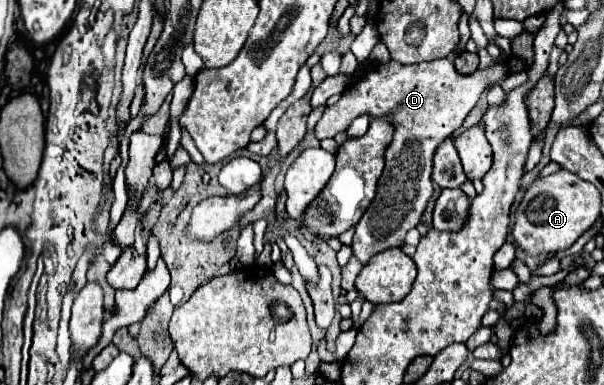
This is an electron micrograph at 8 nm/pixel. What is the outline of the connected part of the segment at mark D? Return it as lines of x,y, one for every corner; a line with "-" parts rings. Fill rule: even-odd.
450,57
418,65
400,65
396,61
388,61
368,67
360,79
342,93
336,105
326,107
314,129
314,135
320,141
346,131
352,119
364,113
372,117
392,113
392,123
396,127
394,139
386,151
386,167
378,181
378,193
358,221
352,239
352,253
362,265
392,245
400,247
404,243
404,235
420,223
434,191
430,173
436,147
456,129
460,129
464,117
480,99
480,93
498,81
506,71
508,69
502,59
494,61
488,69
478,69
470,75
456,73

